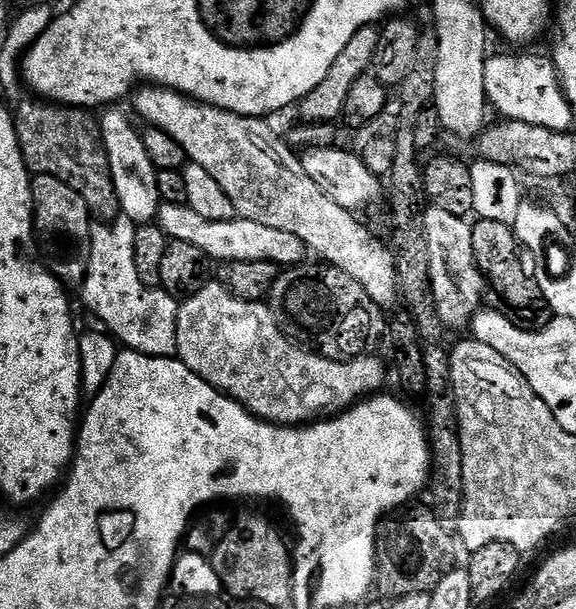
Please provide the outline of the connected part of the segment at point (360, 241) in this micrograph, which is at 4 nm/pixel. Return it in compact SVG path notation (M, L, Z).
M142 85L133 92L132 100L134 99L134 107L138 110L138 115L142 119L147 119L147 124L159 127L164 133L168 133L168 137L176 140L180 146L186 151L186 158L189 162L196 165L204 165L204 169L208 169L208 173L212 173L212 177L216 177L216 182L220 184L220 189L224 189L224 193L228 193L229 199L232 201L235 212L241 218L248 221L260 221L260 225L269 225L272 229L284 229L284 233L292 233L292 237L300 237L300 241L304 241L307 248L311 252L314 251L319 260L325 261L331 267L338 267L344 273L348 273L348 277L352 277L356 281L360 281L360 285L364 285L364 293L368 293L368 297L372 297L372 301L376 301L379 307L389 309L394 302L399 302L400 292L398 286L397 265L395 263L395 253L387 244L382 244L364 224L357 218L355 212L346 210L345 207L336 205L336 201L332 201L332 197L328 197L328 193L324 193L324 189L320 189L320 185L316 185L316 181L312 181L312 177L308 177L308 173L304 169L301 158L296 154L295 148L288 146L285 141L277 135L272 128L269 127L269 122L263 121L258 117L249 115L237 115L231 111L225 111L219 107L214 107L210 103L200 103L196 99L190 98L188 95L181 95L179 91L173 91L170 87L160 87L157 85Z

